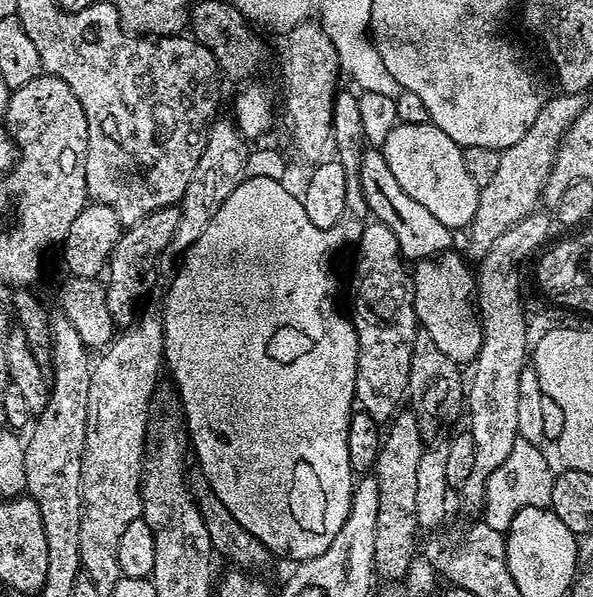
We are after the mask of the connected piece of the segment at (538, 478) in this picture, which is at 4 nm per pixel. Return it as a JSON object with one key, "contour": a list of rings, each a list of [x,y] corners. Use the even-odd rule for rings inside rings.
{"contour":[[[517,439],[510,455],[506,455],[506,463],[502,463],[502,467],[490,475],[484,488],[482,519],[494,527],[494,531],[507,534],[510,523],[514,523],[514,515],[526,507],[547,509],[551,506],[554,469],[548,466],[542,449],[539,444]]]}

